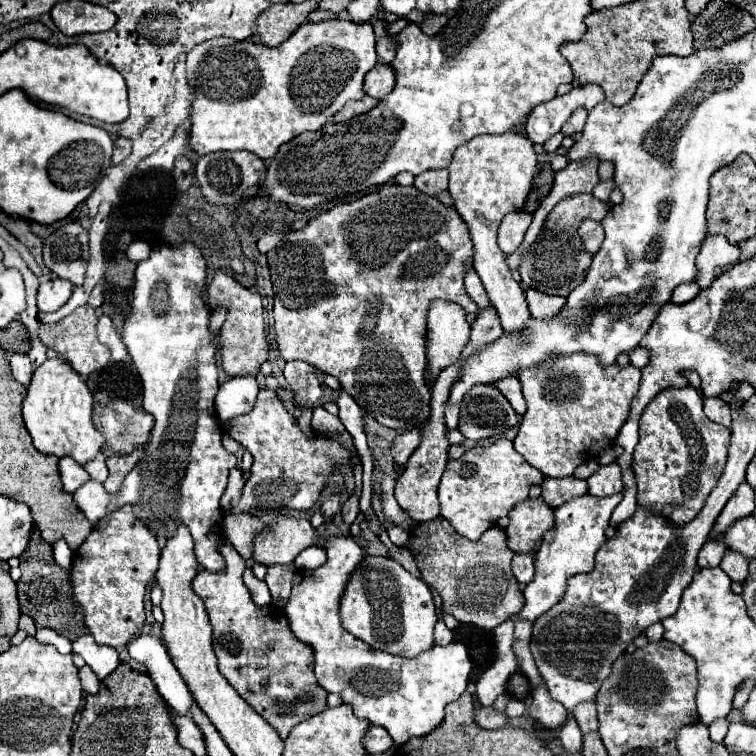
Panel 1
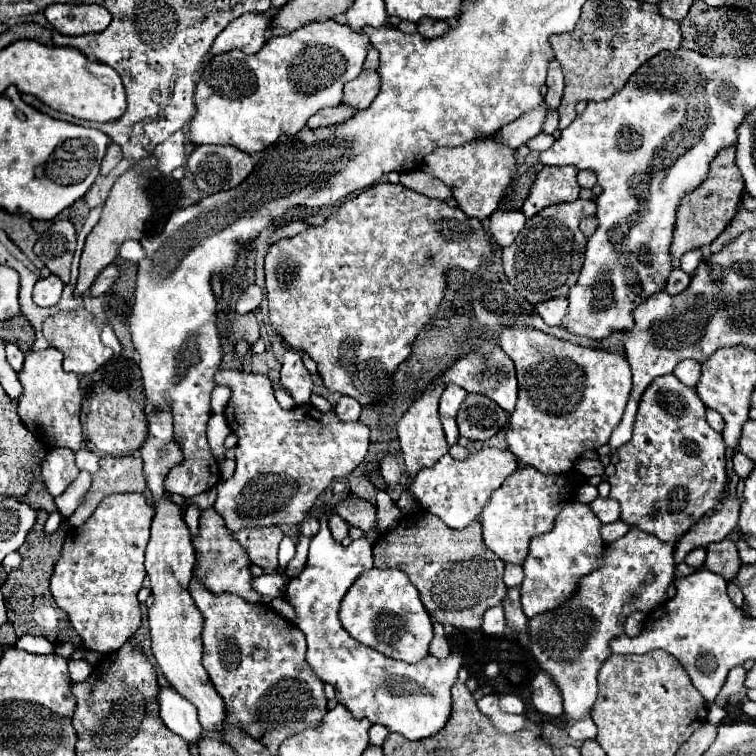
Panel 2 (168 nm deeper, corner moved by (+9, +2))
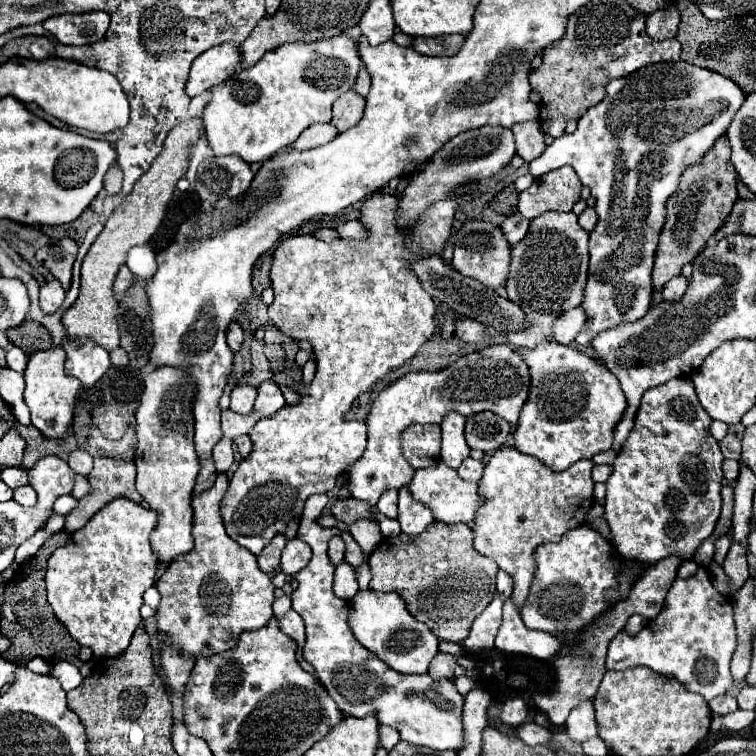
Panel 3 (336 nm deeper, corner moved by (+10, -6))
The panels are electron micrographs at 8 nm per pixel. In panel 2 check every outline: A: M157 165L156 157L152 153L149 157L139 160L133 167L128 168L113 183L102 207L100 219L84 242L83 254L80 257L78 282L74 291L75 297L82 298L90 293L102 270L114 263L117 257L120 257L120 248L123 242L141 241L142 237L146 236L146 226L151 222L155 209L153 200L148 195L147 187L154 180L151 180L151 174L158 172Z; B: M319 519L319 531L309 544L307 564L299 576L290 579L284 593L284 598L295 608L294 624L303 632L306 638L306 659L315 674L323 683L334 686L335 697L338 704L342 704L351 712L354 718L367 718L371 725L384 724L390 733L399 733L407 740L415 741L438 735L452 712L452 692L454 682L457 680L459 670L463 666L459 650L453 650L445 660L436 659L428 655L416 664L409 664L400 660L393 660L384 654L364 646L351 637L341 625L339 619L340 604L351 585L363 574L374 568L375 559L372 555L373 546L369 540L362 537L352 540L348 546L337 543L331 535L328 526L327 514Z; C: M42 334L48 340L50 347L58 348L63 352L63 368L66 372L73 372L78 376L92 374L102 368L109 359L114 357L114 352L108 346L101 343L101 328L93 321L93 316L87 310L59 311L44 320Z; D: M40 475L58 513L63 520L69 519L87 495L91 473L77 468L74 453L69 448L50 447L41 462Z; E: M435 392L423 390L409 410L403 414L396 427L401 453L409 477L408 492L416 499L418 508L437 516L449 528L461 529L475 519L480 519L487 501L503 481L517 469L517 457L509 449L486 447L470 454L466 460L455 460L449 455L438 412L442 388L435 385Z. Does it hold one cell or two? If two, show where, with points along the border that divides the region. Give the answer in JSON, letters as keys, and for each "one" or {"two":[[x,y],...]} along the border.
{"A":"one","B":"one","C":"one","D":{"two":[[80,471],[65,489],[53,498]]},"E":{"two":[[447,453],[431,465],[421,467],[409,478]]}}

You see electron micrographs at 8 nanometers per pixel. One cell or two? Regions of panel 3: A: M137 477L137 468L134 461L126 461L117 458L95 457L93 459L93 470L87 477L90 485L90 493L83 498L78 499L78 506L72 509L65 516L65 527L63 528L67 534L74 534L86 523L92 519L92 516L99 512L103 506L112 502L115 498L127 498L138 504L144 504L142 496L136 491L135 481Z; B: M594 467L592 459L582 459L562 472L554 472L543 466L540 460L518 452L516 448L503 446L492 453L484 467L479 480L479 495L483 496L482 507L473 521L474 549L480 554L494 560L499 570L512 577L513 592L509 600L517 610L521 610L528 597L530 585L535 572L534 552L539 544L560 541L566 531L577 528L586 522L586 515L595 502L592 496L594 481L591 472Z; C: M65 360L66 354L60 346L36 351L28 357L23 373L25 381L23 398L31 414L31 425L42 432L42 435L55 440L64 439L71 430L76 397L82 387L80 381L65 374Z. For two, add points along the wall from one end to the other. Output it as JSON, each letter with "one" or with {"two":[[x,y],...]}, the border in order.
{"A":"one","B":"one","C":"one"}

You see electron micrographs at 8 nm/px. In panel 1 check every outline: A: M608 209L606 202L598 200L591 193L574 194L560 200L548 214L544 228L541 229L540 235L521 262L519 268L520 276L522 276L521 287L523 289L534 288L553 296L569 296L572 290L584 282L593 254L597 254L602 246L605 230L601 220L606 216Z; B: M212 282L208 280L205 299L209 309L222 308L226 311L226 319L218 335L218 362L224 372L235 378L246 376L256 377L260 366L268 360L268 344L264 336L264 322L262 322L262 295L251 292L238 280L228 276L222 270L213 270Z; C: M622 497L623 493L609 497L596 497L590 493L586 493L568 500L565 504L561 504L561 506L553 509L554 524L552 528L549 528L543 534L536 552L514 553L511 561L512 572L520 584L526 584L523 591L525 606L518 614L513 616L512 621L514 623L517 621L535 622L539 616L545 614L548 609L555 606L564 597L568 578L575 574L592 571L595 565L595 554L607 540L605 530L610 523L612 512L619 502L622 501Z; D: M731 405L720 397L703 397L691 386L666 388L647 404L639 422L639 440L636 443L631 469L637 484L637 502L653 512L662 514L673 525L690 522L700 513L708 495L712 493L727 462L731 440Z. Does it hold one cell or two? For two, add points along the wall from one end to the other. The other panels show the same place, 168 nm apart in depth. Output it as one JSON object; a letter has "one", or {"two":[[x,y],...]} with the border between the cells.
{"A":{"two":[[600,222],[584,218],[576,226],[575,230],[581,241],[582,248],[592,255]]},"B":"one","C":{"two":[[536,552],[534,557],[534,575],[527,585]]},"D":{"two":[[703,397],[703,413],[713,421],[730,427]]}}

